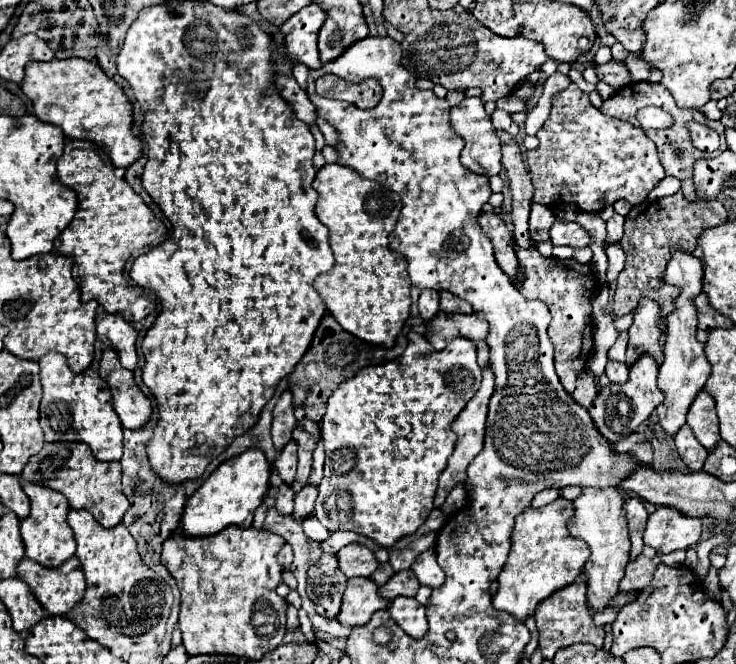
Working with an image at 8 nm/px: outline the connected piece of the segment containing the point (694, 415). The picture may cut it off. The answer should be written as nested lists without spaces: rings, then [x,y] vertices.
[[[703,389],[695,401],[691,403],[691,409],[687,413],[687,425],[693,429],[695,437],[705,449],[713,449],[719,443],[719,421],[715,413],[715,399]]]

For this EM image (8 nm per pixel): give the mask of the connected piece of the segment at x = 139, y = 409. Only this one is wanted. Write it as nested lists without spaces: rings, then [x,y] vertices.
[[[113,349],[103,351],[99,365],[99,375],[111,389],[113,407],[121,419],[121,425],[125,429],[141,429],[149,421],[151,401],[137,387],[133,371],[127,371],[123,365],[119,365],[119,355]]]

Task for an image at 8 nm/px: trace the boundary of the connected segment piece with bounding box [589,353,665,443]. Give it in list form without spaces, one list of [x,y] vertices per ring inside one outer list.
[[[643,353],[643,357],[639,357],[639,361],[635,361],[635,365],[629,367],[629,379],[625,383],[619,385],[611,383],[599,391],[589,413],[597,429],[603,433],[603,437],[607,437],[611,443],[619,443],[623,437],[633,433],[651,415],[651,411],[665,399],[663,391],[657,385],[657,375],[659,375],[657,361],[653,357],[647,357],[647,353]]]

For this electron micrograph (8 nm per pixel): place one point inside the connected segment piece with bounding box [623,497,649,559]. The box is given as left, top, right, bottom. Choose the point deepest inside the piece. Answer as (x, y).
(636, 515)

